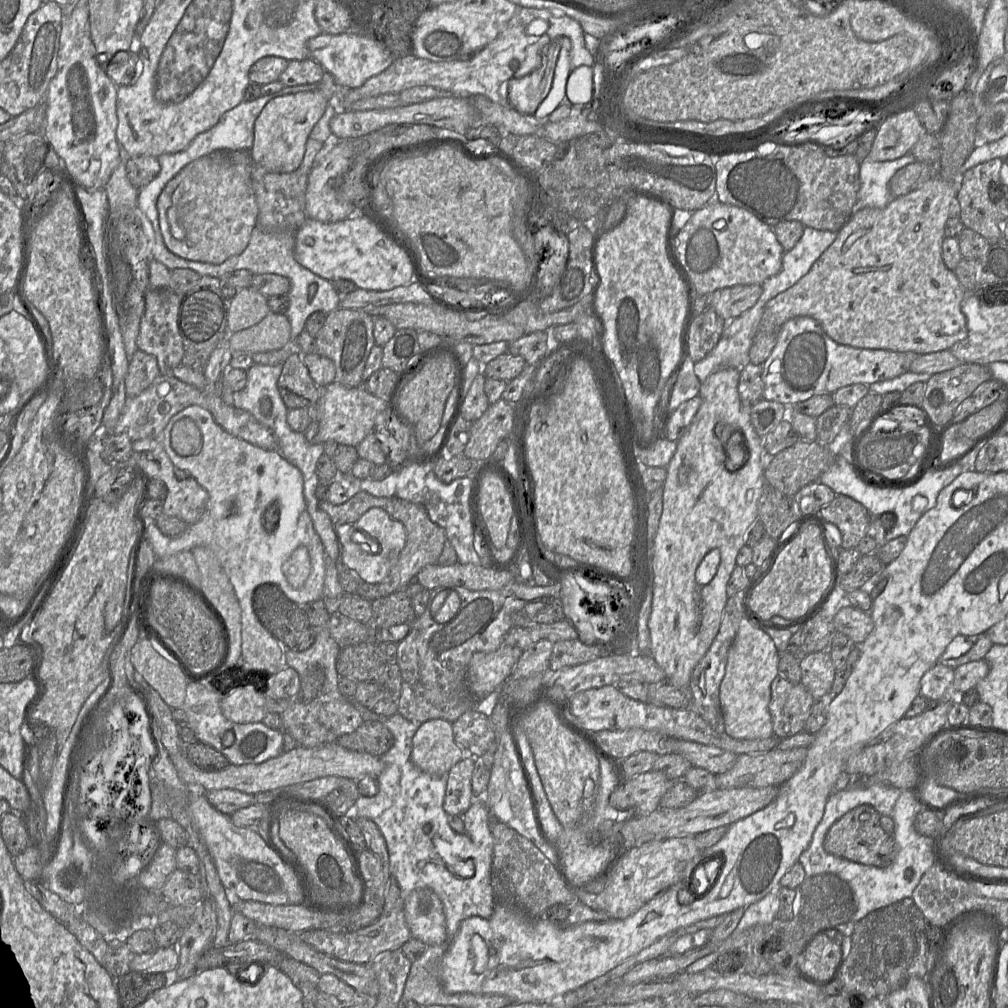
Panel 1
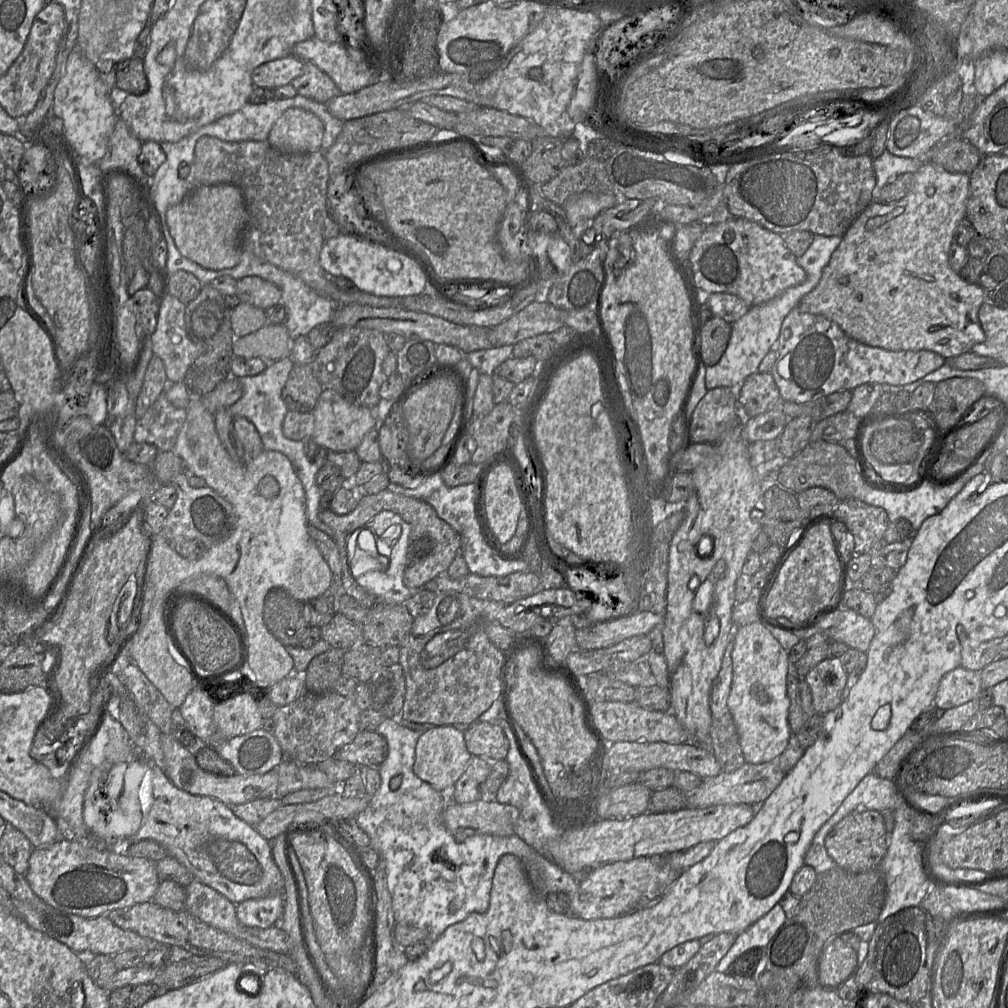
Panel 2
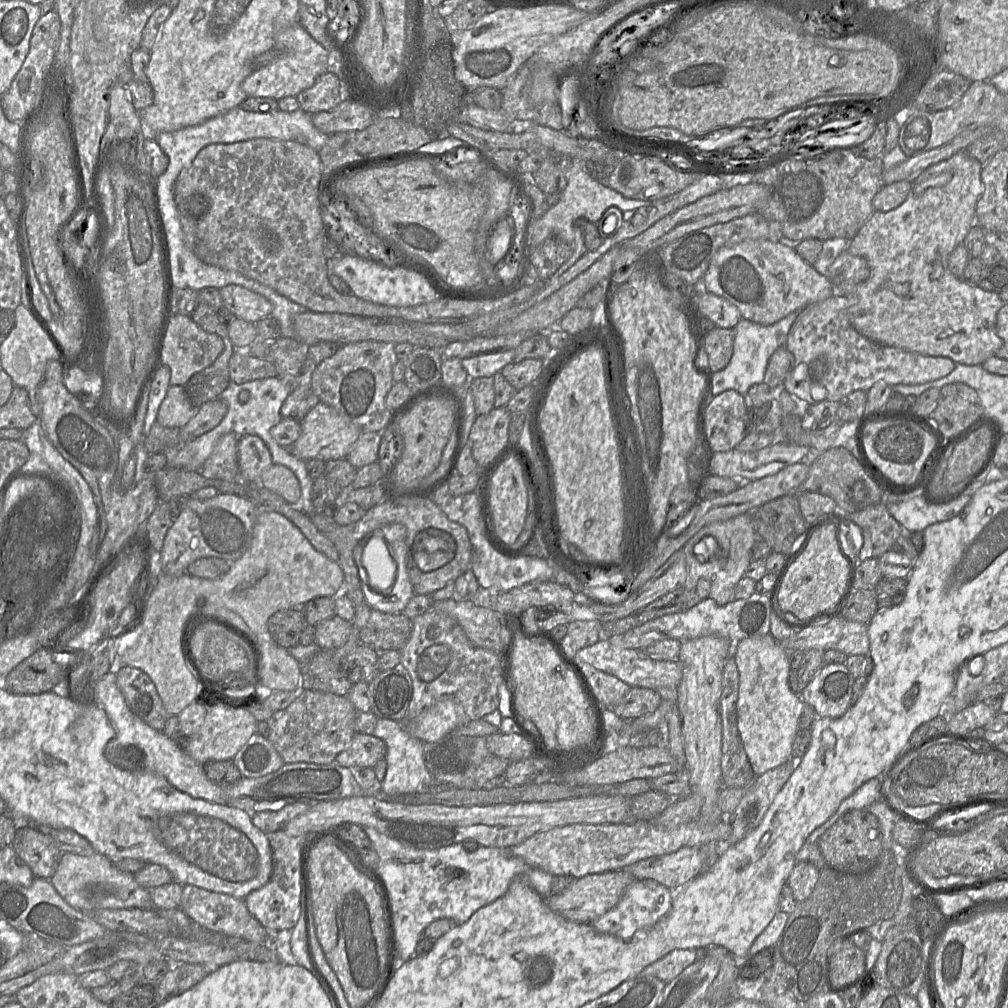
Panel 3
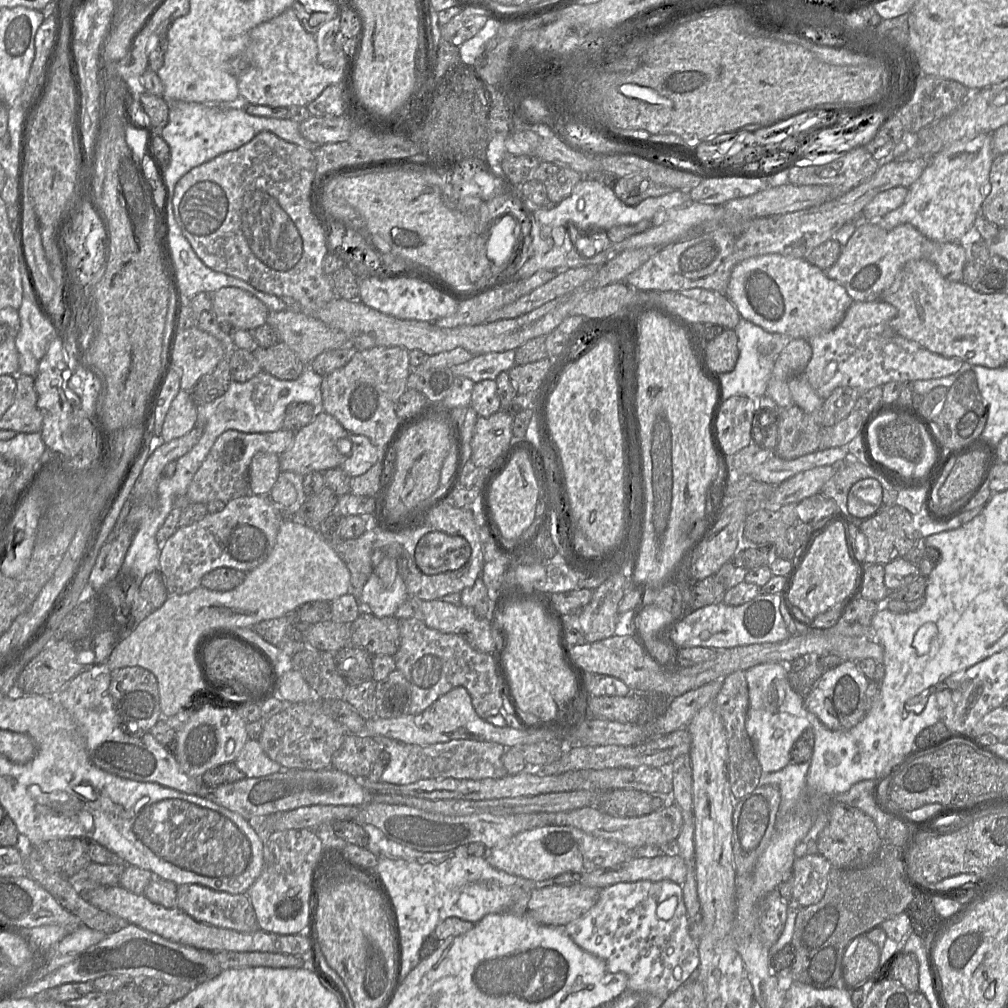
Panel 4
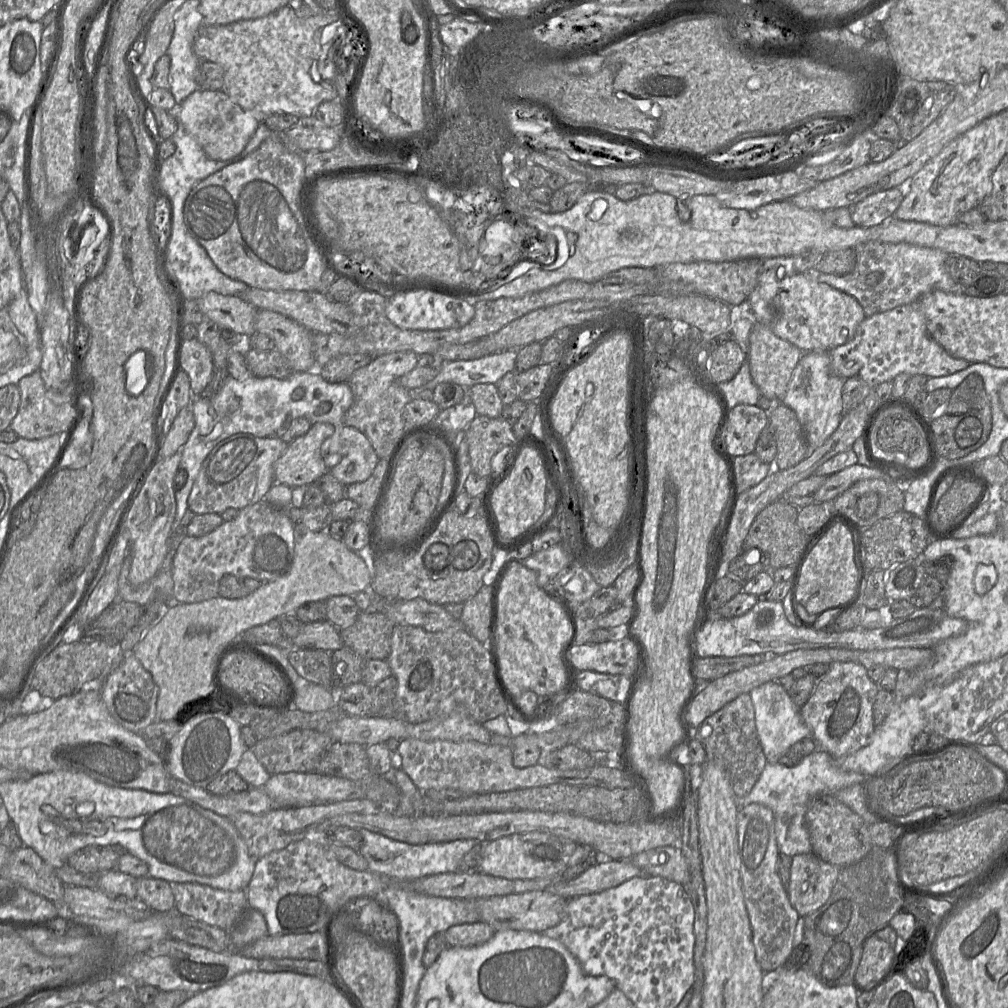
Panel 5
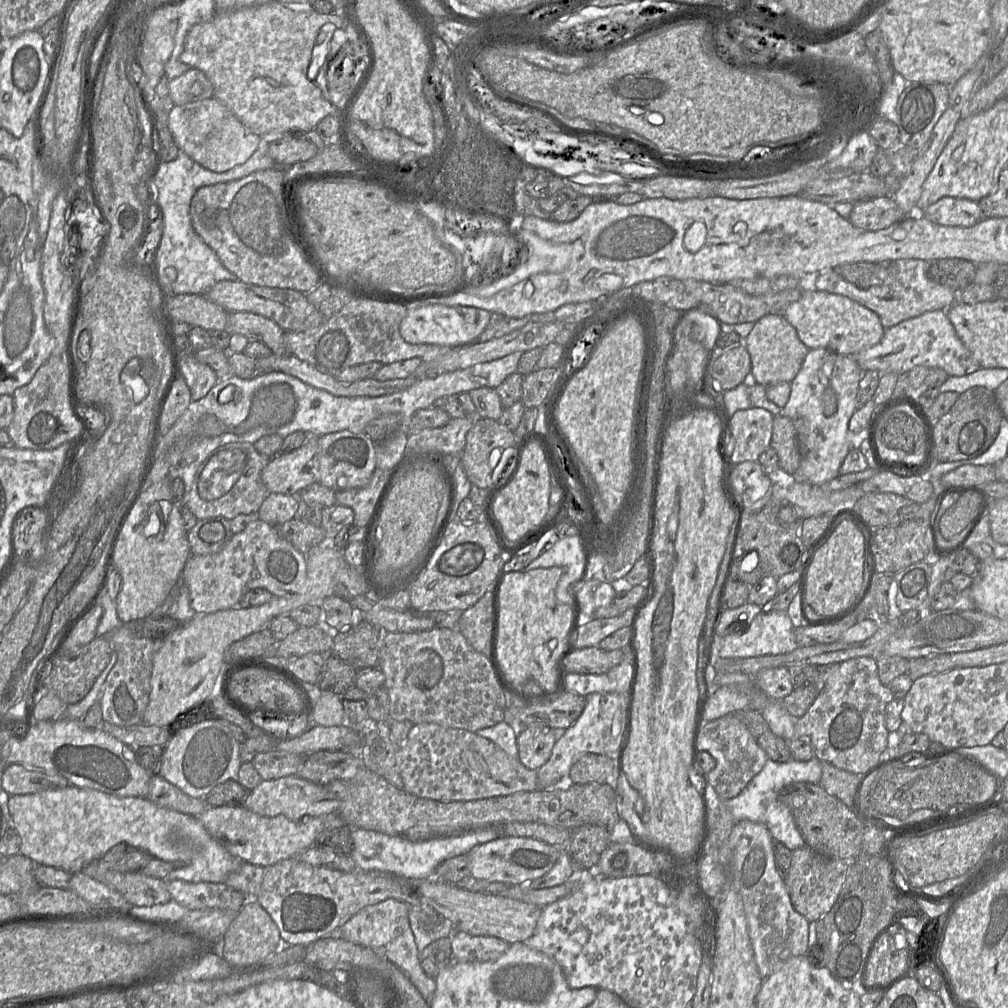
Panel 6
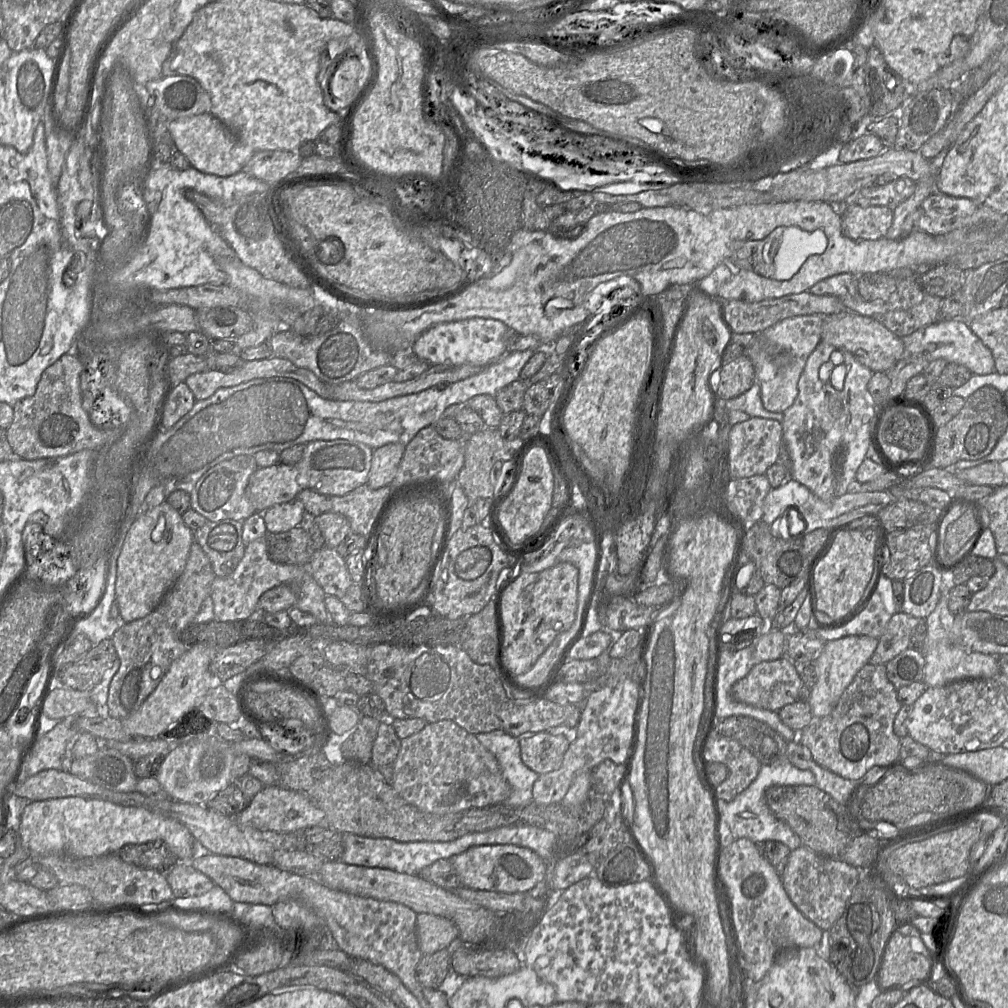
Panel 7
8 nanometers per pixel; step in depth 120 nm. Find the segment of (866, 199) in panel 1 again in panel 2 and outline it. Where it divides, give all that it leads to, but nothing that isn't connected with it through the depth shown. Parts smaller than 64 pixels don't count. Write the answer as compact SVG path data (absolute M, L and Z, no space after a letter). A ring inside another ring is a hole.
M887 149L873 160L873 169L876 183L873 189L873 201L884 186L896 179L899 175L915 173L921 162L918 159L906 158L891 154Z

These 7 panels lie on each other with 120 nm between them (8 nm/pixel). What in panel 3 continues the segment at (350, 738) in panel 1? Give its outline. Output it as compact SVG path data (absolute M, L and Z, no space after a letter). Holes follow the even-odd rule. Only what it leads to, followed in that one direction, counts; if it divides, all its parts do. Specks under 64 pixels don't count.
M355 733L350 744L339 753L335 762L345 768L370 767L386 758L386 745L378 737L363 733Z

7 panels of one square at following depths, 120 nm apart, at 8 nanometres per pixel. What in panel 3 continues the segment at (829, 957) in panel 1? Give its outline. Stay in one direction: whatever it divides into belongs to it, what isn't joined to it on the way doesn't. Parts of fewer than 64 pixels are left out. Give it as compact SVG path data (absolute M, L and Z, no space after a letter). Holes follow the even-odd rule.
M839 938L828 951L829 986L837 991L860 981L868 972L866 951L856 947L848 938Z

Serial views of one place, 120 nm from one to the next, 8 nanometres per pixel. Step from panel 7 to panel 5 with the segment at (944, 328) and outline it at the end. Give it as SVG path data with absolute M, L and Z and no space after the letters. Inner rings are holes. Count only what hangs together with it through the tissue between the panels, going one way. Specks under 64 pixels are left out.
M918 302L867 316L854 337L829 351L832 373L841 378L856 377L872 388L893 381L900 374L948 376L966 369L971 363L951 356L927 332L926 318Z

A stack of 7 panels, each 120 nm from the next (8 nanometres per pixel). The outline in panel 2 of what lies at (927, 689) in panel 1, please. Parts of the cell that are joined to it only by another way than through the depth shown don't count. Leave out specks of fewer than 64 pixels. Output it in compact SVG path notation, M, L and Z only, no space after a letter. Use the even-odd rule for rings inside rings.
M959 666L941 679L934 706L948 710L963 705L975 700L983 689L980 671Z

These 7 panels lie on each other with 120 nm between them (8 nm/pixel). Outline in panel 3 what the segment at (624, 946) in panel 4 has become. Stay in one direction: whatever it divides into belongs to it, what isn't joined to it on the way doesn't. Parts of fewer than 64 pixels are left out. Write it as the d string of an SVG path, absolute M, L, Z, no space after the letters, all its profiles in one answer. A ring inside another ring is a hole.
M635 880L626 890L625 892L623 893L620 901L617 903L617 905L615 907L613 907L612 909L610 909L609 911L607 911L605 914L603 914L602 916L600 916L599 918L595 919L594 921L592 922L582 922L582 923L589 923L592 925L592 927L600 932L600 933L604 933L604 934L610 934L610 935L614 935L618 938L621 938L621 939L630 939L636 931L640 930L640 929L644 929L644 928L649 928L653 925L655 925L661 918L663 918L671 909L671 905L672 905L672 900L673 900L673 897L674 897L674 891L669 889L668 887L660 884L660 883L657 883L653 880ZM675 949L646 966L639 975L653 976L667 983L693 964L699 958L699 955L700 952L695 950Z

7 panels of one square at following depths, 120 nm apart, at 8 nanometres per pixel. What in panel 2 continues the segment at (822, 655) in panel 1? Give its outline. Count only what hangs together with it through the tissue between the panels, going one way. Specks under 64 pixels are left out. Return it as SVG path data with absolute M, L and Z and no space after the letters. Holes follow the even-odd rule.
M830 656L805 676L812 696L814 713L825 715L842 702L842 692L847 682L847 673L837 657Z

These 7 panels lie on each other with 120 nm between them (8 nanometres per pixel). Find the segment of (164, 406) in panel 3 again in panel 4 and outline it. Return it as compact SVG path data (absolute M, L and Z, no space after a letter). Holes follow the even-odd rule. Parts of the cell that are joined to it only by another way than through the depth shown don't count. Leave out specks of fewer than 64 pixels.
M181 389L171 403L162 427L162 439L169 442L190 432L198 419L197 405L189 391Z

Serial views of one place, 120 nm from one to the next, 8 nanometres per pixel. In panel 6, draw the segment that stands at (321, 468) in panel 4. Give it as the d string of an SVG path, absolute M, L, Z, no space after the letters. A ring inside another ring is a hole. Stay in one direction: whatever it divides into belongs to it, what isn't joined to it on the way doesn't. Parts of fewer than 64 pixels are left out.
M307 435L302 446L290 453L278 453L264 467L261 478L269 493L297 496L299 492L315 482L312 458L318 450L319 437Z

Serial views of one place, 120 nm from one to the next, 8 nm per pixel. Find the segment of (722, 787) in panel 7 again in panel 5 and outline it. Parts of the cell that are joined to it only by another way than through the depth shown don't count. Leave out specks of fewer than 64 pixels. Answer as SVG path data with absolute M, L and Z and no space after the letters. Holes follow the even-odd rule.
M743 693L715 714L706 718L698 728L688 730L690 738L700 741L707 753L707 760L722 764L728 773L731 789L736 798L747 796L768 764L760 744L755 710L750 693Z

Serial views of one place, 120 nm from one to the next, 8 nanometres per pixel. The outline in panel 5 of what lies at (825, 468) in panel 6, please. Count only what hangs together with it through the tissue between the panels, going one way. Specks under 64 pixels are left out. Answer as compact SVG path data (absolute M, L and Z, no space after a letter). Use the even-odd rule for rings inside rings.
M829 351L803 352L794 369L782 403L796 412L810 449L821 446L839 426L843 417L842 389L845 379L848 378L832 373Z

